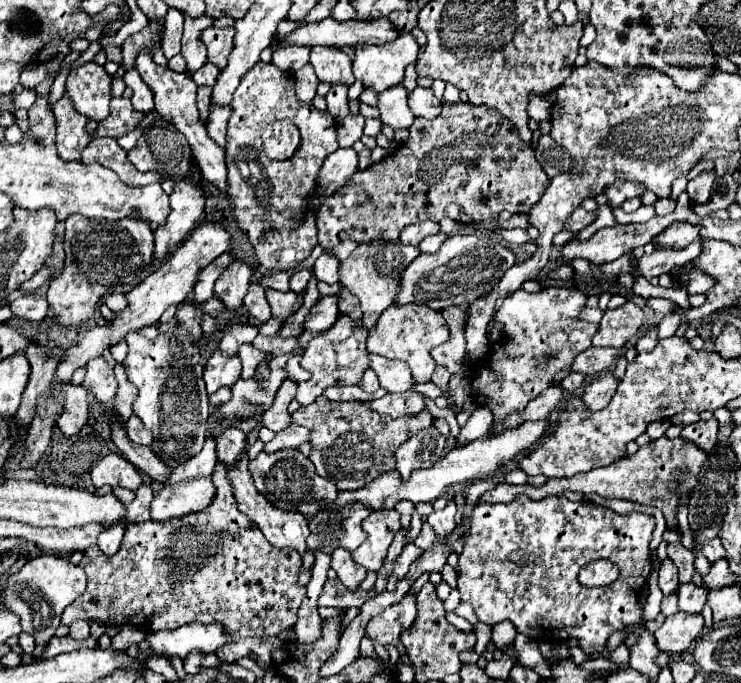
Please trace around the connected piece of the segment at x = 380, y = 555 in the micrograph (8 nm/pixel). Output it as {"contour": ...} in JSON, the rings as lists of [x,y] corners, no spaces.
{"contour":[[[378,509],[362,521],[362,527],[368,533],[368,539],[352,551],[352,559],[366,571],[378,571],[394,535],[400,531],[400,515],[394,509]]]}

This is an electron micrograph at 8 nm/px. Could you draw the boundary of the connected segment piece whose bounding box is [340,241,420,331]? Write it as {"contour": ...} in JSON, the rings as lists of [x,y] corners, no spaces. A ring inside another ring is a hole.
{"contour":[[[372,241],[370,245],[360,245],[348,261],[340,263],[340,283],[360,299],[362,307],[362,327],[372,331],[376,327],[382,311],[394,303],[400,293],[400,281],[406,267],[420,255],[418,247],[406,247],[400,241]]]}

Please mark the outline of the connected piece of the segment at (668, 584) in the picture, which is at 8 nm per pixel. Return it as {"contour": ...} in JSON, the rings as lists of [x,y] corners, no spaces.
{"contour":[[[666,557],[662,563],[660,563],[660,589],[662,589],[662,593],[664,595],[668,595],[668,593],[674,593],[676,589],[678,589],[678,585],[680,585],[680,581],[678,581],[678,573],[676,573],[676,565],[672,563],[672,559],[670,557]]]}

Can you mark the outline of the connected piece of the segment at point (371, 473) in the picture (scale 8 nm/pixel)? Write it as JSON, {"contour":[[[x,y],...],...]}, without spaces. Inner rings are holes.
{"contour":[[[318,397],[312,405],[300,407],[292,421],[296,425],[304,425],[312,433],[312,447],[316,453],[310,453],[310,461],[316,467],[316,473],[322,477],[334,479],[336,487],[340,491],[356,491],[374,481],[378,475],[394,471],[396,459],[394,451],[408,441],[408,437],[416,435],[422,429],[428,429],[434,425],[434,417],[428,409],[416,413],[416,415],[404,415],[398,419],[392,419],[388,415],[380,415],[376,411],[370,411],[366,403],[354,401],[354,403],[338,403],[328,401],[326,397]]]}

